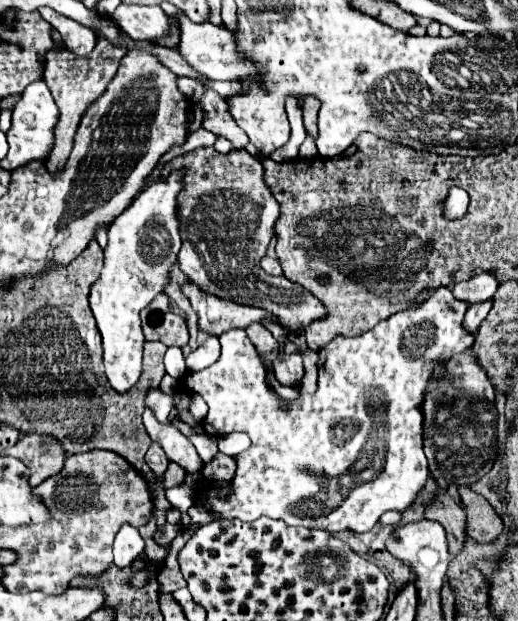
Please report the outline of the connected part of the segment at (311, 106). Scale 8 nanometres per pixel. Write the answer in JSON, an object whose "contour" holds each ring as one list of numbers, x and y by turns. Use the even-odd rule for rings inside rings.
{"contour":[[307,98,303,104,303,124,307,134,311,134,313,138,317,138,317,110,321,108,321,104,317,102,317,98]]}

